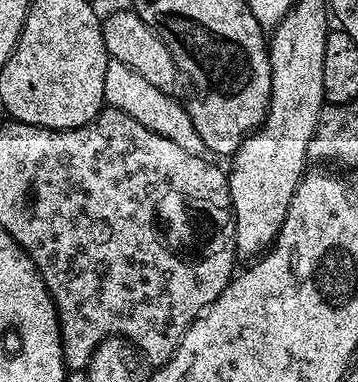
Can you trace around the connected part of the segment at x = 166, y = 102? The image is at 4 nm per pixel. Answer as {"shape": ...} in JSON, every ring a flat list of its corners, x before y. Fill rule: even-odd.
{"shape":[[108,62,105,73,105,93,103,94,106,106,116,107,118,111,129,113,133,121,141,121,145,129,157,133,161,137,169,137,176,145,181,145,194,155,200,154,201,144,197,137,197,129,193,129,193,121,189,117,186,106,182,102,173,101,172,96,161,93,161,89,153,89,145,77,141,77,124,63]]}

